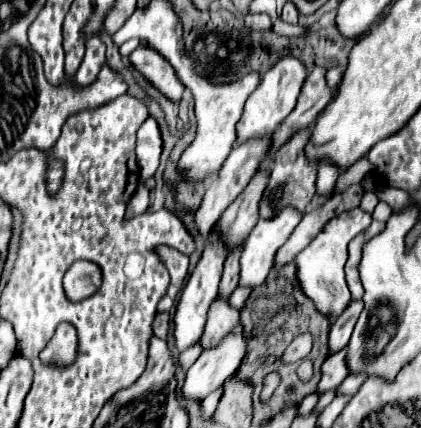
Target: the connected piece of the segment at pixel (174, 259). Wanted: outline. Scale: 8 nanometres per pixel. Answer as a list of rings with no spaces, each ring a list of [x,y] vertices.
[[[158,247],[158,255],[160,259],[166,263],[168,267],[168,273],[170,273],[170,287],[168,287],[168,293],[166,297],[158,303],[158,311],[170,311],[182,285],[184,285],[184,279],[186,279],[186,273],[188,273],[188,257],[178,253],[176,249],[170,249],[170,247]]]

